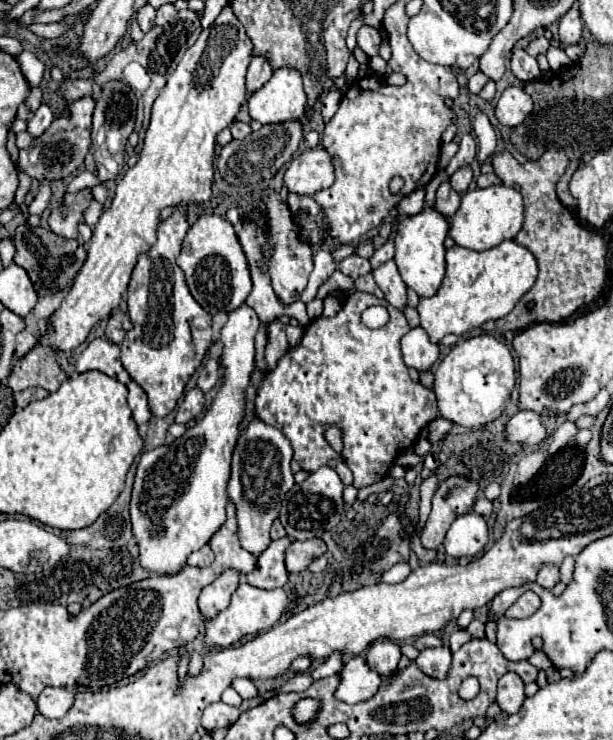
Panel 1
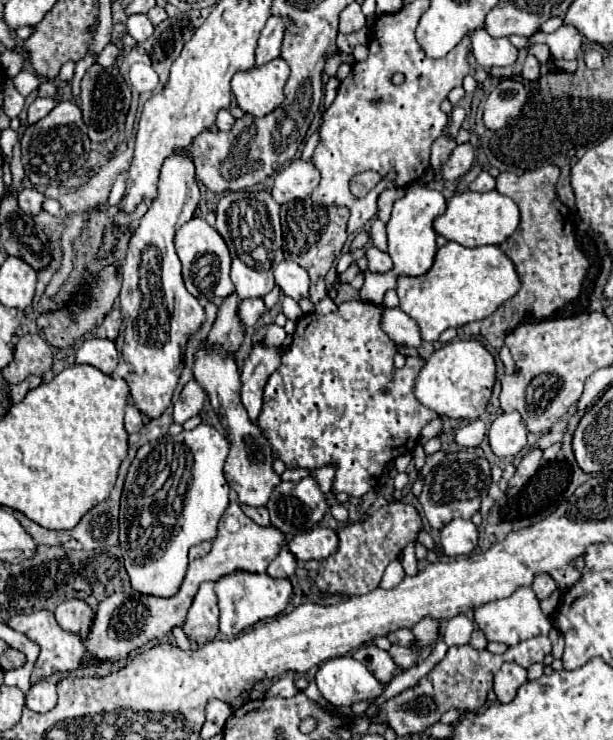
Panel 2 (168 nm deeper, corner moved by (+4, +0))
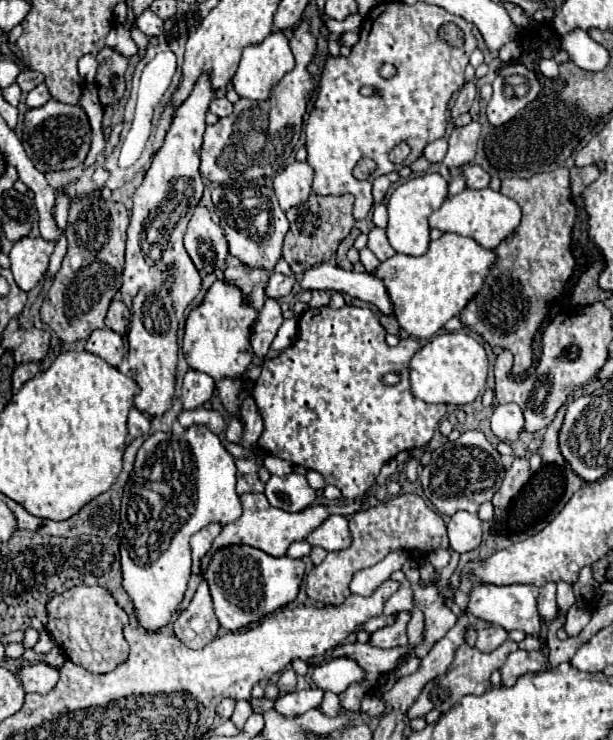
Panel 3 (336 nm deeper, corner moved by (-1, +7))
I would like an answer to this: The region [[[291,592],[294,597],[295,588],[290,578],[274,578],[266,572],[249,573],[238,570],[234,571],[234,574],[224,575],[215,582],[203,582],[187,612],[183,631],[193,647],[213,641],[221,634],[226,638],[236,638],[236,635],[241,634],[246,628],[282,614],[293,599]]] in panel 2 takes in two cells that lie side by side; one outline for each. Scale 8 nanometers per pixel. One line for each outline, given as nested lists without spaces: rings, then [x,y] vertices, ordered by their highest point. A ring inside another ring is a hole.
[[[244,570],[234,571],[234,574],[217,579],[214,590],[219,607],[219,632],[226,638],[236,638],[246,628],[282,614],[293,599],[291,592],[293,597],[295,593],[290,578],[274,578],[266,572],[249,573]]]
[[[207,581],[200,584],[182,628],[193,647],[213,641],[221,635],[214,582]]]

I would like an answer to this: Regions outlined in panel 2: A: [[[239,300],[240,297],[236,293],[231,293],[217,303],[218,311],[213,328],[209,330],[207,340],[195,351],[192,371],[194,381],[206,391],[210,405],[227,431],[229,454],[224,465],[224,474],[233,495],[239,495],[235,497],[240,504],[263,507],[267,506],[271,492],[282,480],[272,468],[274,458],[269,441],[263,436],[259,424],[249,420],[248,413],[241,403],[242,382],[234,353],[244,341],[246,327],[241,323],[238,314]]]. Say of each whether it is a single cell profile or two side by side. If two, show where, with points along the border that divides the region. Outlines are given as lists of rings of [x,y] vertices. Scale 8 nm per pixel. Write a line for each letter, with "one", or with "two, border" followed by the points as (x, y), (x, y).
A: two, border (207, 338), (210, 342), (220, 344), (233, 354)

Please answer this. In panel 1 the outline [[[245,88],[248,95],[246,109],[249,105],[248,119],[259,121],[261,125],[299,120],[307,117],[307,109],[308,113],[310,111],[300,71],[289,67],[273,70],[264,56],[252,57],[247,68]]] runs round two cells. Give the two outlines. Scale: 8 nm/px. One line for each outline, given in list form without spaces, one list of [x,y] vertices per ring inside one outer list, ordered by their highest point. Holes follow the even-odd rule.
[[[264,56],[252,57],[245,77],[247,95],[251,96],[252,92],[259,91],[263,84],[271,79],[273,73],[274,70]]]
[[[289,67],[274,70],[271,79],[248,96],[246,109],[248,105],[248,119],[259,121],[261,125],[299,120],[307,117],[307,109],[310,111],[302,75]]]

